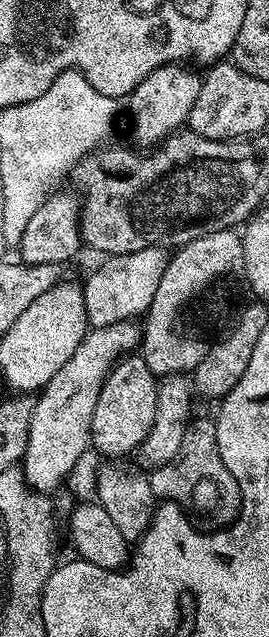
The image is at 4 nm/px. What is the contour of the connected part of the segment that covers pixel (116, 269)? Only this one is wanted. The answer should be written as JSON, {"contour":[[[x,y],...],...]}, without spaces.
{"contour":[[[162,247],[137,249],[137,253],[112,255],[82,284],[87,322],[92,328],[117,325],[126,319],[135,321],[147,314],[161,275],[167,268],[168,252]]]}

